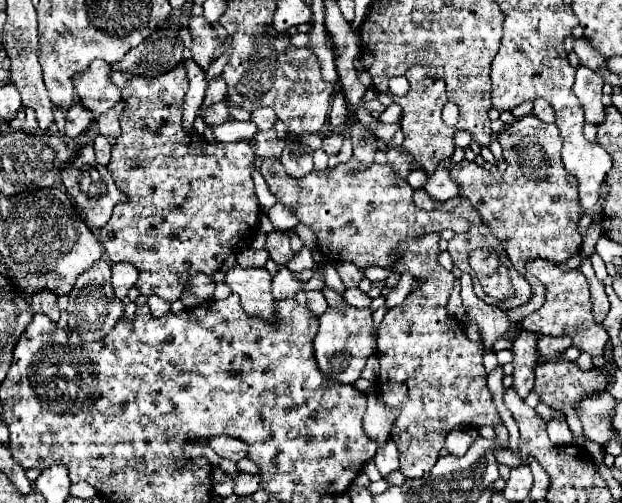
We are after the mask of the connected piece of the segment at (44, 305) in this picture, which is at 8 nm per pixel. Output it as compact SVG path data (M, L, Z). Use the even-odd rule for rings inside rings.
M41 291L31 297L31 309L33 313L45 313L51 321L59 321L59 309L57 309L57 297L51 291Z

